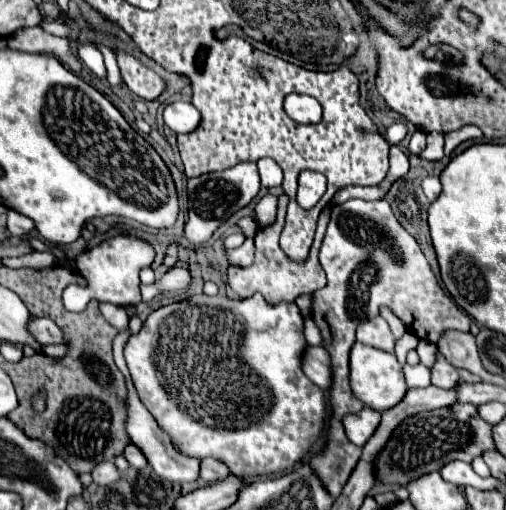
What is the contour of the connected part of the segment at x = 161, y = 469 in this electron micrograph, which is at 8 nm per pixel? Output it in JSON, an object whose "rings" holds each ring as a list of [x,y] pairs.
{"rings":[[[128,370],[124,374],[126,374],[128,410],[130,410],[130,416],[128,416],[128,422],[126,422],[126,430],[130,432],[132,444],[138,444],[138,448],[142,448],[142,452],[146,452],[146,460],[150,462],[150,466],[154,468],[154,472],[158,476],[162,476],[164,480],[170,480],[170,482],[192,482],[192,480],[196,480],[198,478],[198,472],[200,472],[200,460],[182,456],[182,454],[178,454],[174,450],[174,446],[170,444],[170,438],[158,428],[154,416],[150,416],[150,412],[144,408],[144,404],[138,398],[138,394],[134,392],[132,382],[130,382],[130,376],[128,376]]]}

